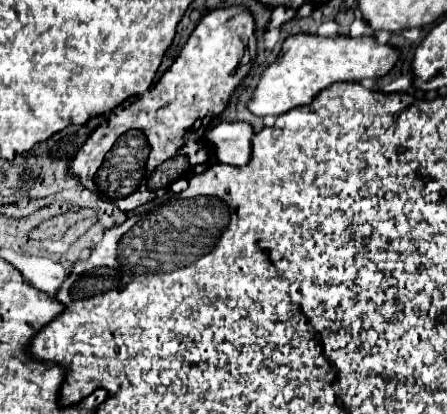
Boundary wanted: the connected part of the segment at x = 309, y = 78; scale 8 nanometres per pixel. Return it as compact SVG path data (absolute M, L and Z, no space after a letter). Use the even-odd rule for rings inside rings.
M312 34L288 36L282 44L280 56L272 62L252 90L246 108L256 116L280 116L296 106L310 104L318 92L334 82L360 82L364 78L380 78L392 70L398 60L398 50L390 44L376 44L372 36L334 36L322 38Z

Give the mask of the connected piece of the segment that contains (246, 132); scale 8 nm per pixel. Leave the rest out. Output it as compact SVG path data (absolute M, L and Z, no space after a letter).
M220 122L214 130L206 134L208 146L218 162L230 166L244 166L252 152L252 126L246 122Z

